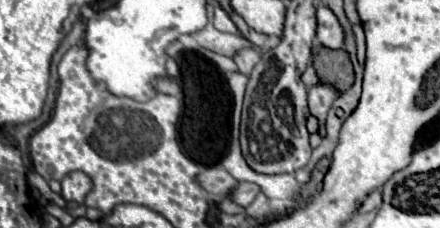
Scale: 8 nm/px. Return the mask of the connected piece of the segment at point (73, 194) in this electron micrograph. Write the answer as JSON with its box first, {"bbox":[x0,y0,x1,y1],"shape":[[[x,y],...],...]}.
{"bbox":[62,172,92,202],"shape":[[[70,172],[62,180],[62,198],[68,202],[84,202],[84,196],[90,192],[92,182],[84,172]]]}

